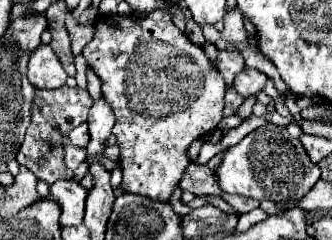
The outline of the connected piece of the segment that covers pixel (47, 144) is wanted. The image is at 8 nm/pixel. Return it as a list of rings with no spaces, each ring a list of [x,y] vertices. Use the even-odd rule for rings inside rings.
[[[57,88],[57,90],[37,90],[35,94],[35,112],[31,116],[31,124],[25,132],[25,140],[17,152],[17,162],[31,170],[39,180],[53,184],[61,178],[73,178],[72,170],[63,162],[63,136],[67,136],[73,128],[87,122],[93,100],[87,90],[81,88]]]

